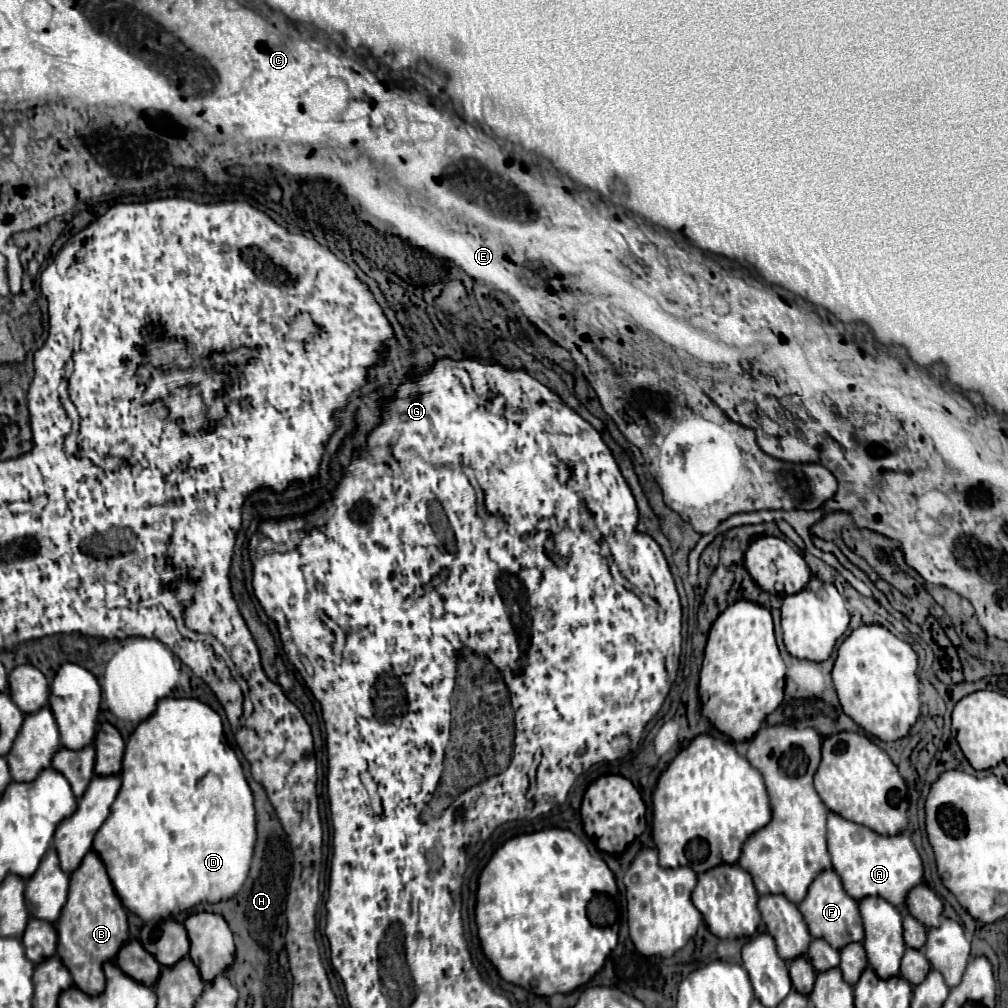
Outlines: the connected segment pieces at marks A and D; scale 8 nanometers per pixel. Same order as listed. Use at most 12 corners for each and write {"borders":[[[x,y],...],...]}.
{"borders":[[[828,814],[834,872],[854,900],[904,910],[924,880],[908,836]],[[164,698],[92,848],[148,920],[234,898],[254,794],[220,716]]]}

